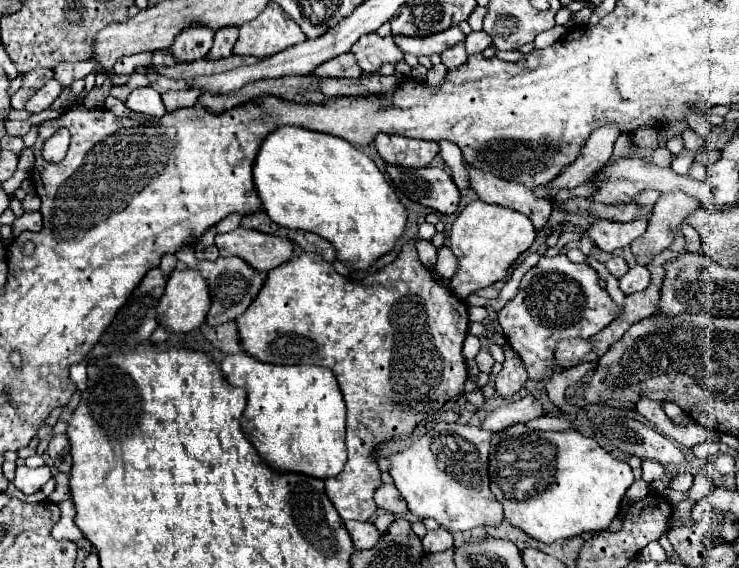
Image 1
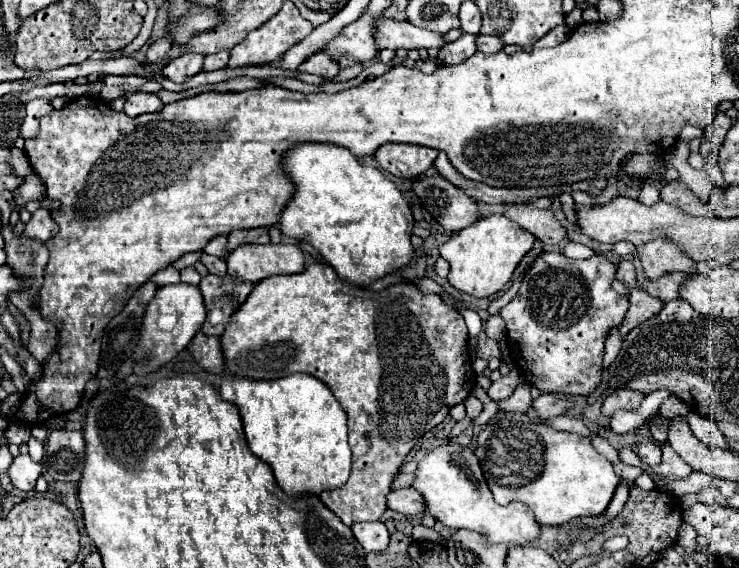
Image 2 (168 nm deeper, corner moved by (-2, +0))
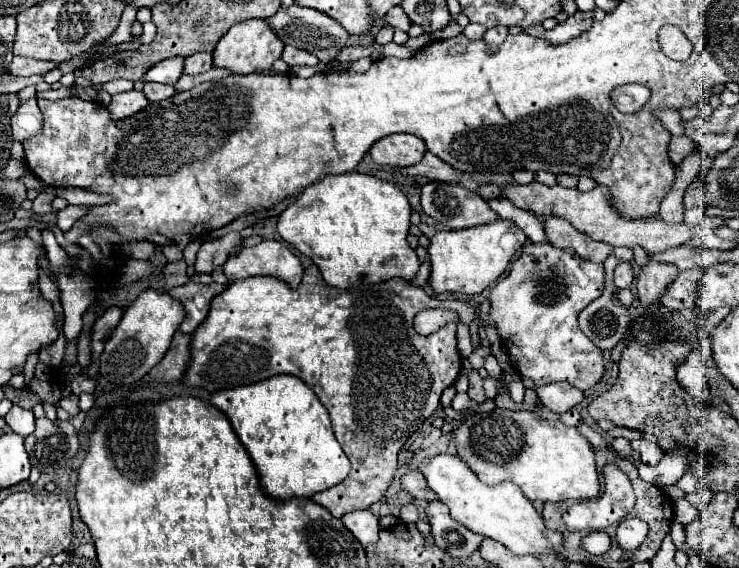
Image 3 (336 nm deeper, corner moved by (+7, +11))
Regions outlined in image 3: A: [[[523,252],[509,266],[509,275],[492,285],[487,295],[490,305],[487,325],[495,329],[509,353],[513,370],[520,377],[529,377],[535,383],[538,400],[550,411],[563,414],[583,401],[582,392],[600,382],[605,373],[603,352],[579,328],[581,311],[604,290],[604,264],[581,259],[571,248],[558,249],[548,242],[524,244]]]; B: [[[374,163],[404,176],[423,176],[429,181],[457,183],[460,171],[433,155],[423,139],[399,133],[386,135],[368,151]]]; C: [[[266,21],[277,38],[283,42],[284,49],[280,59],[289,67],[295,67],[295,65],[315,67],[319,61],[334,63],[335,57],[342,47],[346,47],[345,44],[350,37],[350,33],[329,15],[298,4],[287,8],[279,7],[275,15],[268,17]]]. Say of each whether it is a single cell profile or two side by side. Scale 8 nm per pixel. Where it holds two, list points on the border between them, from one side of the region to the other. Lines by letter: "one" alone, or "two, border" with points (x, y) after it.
A: two, border (536, 386), (549, 382), (563, 381), (569, 382), (582, 391)
B: two, border (427, 149), (414, 164), (395, 169)
C: two, border (284, 46), (290, 44), (302, 48), (319, 60)

